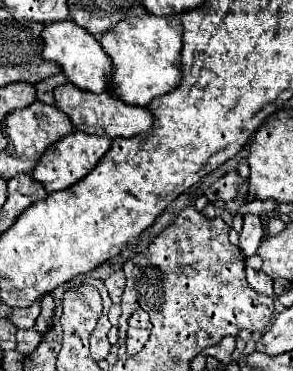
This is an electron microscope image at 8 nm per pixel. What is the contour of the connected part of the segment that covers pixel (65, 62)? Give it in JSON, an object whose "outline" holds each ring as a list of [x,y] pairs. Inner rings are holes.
{"outline":[[[72,21],[46,23],[44,29],[42,29],[42,41],[44,41],[42,57],[46,61],[58,63],[62,73],[68,77],[68,81],[72,85],[76,85],[78,89],[92,91],[92,93],[102,93],[102,91],[106,91],[110,87],[112,61],[104,53],[104,49],[100,47],[100,43],[90,33],[86,33],[86,29],[74,25]]]}

